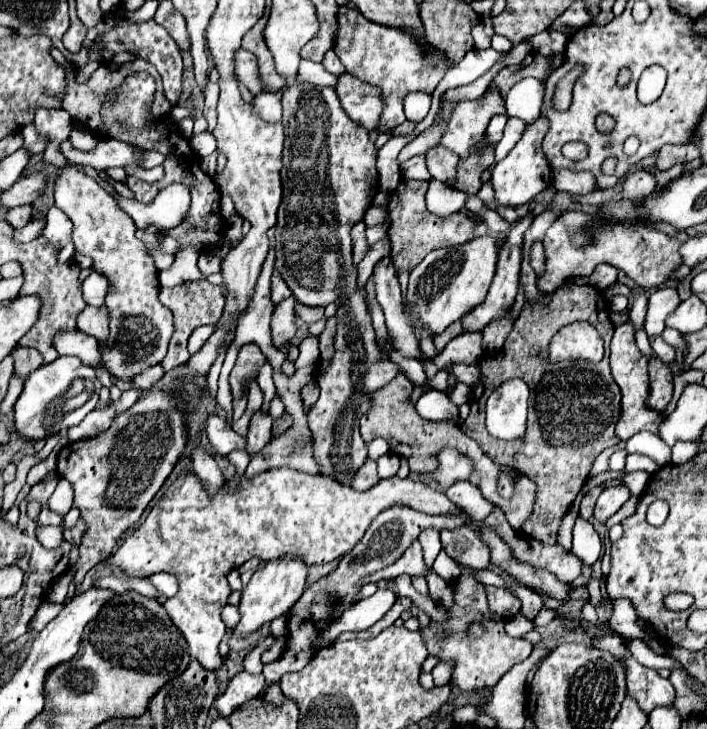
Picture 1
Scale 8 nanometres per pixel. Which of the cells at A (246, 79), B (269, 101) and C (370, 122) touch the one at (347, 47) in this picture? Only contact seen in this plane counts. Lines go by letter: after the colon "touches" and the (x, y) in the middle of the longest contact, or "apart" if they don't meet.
A: apart
B: apart
C: touches (375, 86)

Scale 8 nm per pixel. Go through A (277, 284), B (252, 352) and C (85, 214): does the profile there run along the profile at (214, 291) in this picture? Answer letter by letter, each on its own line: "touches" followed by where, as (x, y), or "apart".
A: apart
B: apart
C: touches (173, 321)

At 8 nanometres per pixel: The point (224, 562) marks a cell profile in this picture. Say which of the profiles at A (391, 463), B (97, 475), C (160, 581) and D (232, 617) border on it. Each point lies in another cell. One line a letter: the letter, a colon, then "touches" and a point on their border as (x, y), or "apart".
A: touches (388, 476)
B: touches (128, 531)
C: touches (172, 575)
D: touches (223, 620)

